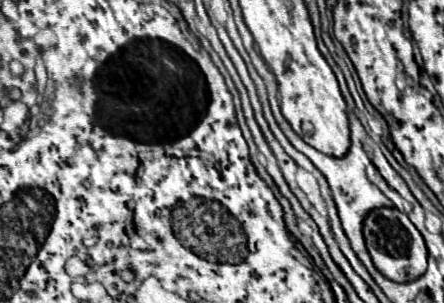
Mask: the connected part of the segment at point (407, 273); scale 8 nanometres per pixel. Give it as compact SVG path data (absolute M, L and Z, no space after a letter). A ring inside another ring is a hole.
M400 213L400 217L366 217L364 219L364 239L368 253L376 265L376 269L396 281L396 283L406 283L418 279L426 271L426 245L420 235L420 231L412 225L412 221L406 217L406 213Z

